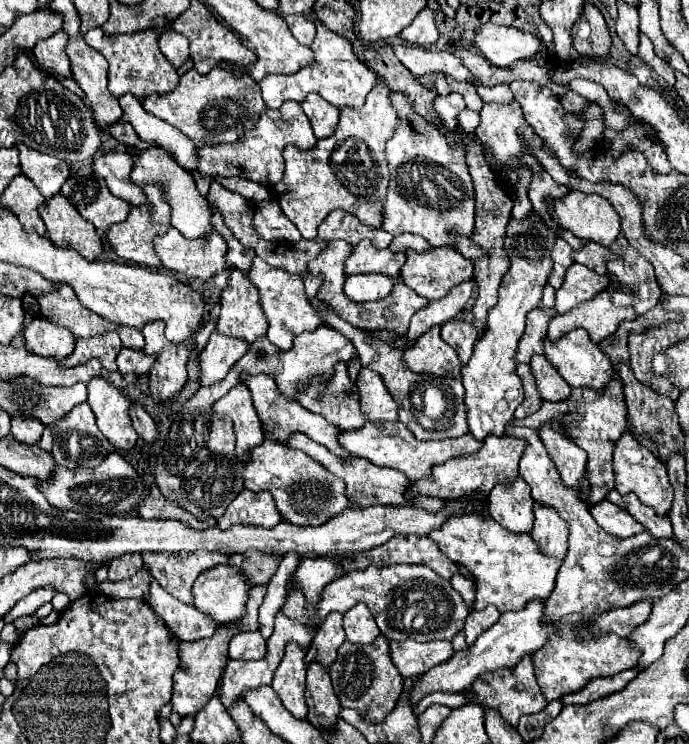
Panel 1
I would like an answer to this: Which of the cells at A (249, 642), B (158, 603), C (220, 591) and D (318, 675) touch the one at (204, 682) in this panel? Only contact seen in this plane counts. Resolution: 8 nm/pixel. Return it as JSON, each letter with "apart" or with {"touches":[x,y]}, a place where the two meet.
{"A":{"touches":[228,644]},"B":{"touches":[201,638]},"C":{"touches":[226,624]},"D":"apart"}

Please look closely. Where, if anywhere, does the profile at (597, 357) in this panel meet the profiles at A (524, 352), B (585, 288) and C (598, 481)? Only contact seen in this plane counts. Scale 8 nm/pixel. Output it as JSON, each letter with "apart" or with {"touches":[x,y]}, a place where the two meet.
{"A":{"touches":[543,345]},"B":"apart","C":{"touches":[592,389]}}

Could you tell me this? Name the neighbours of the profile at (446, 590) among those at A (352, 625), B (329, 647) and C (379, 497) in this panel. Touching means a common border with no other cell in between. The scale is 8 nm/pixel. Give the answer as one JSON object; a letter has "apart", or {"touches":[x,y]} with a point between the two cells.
{"A":{"touches":[370,613]},"B":{"touches":[328,613]},"C":"apart"}

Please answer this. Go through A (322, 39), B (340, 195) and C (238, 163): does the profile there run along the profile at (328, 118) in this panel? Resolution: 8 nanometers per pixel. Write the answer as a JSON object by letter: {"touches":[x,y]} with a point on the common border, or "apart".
{"A":{"touches":[322,98]},"B":{"touches":[335,130]},"C":{"touches":[309,121]}}

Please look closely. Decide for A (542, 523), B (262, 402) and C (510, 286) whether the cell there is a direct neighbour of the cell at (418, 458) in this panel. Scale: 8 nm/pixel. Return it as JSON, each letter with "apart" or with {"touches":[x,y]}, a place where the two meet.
{"A":"apart","B":{"touches":[342,446]},"C":{"touches":[474,437]}}

